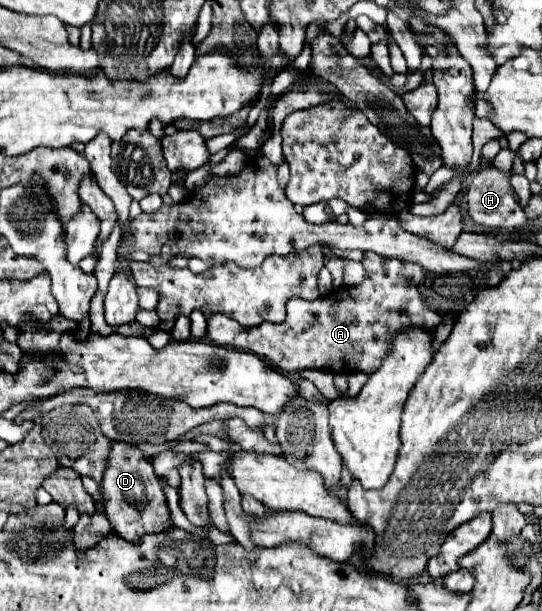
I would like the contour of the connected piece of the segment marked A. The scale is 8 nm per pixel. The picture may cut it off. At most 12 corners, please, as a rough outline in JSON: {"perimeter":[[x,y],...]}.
{"perimeter":[[363,253],[363,283],[289,299],[283,323],[207,319],[283,373],[373,373],[391,335],[435,329],[417,263]]}

